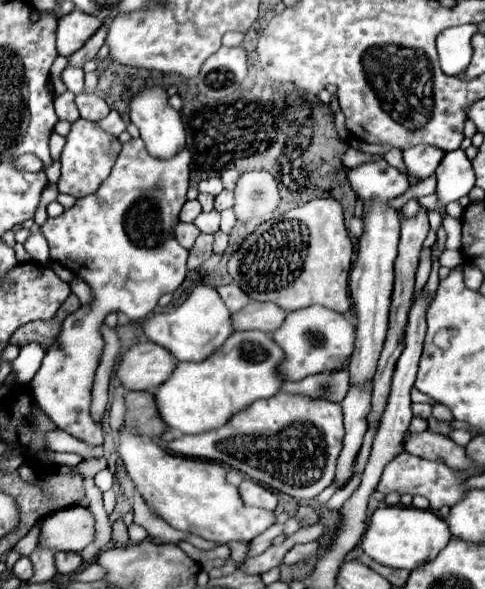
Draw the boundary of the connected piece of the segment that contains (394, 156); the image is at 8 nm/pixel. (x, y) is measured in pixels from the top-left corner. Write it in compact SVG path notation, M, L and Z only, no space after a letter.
M392 149L392 151L388 151L388 153L384 153L384 159L388 161L388 163L392 163L400 173L404 173L404 175L408 175L408 169L406 169L406 165L404 165L404 159L402 159L402 151L400 149Z

